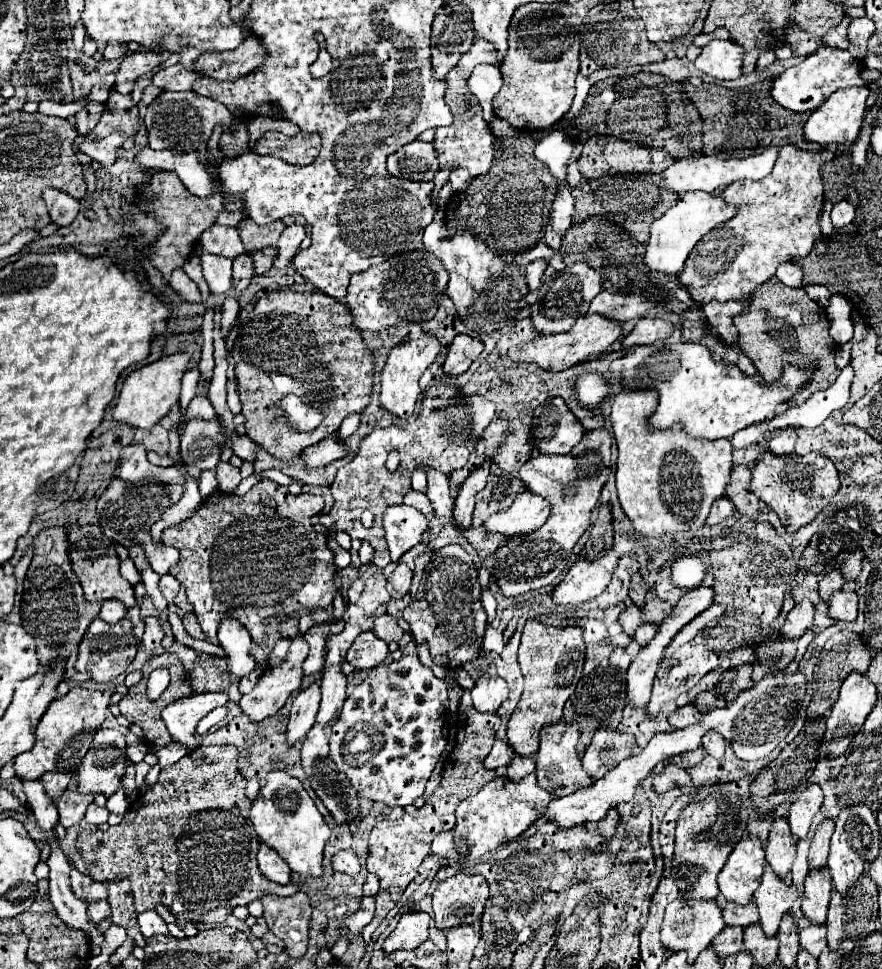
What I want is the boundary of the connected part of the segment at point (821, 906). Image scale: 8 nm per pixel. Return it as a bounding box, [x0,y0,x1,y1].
[801,868,831,924]

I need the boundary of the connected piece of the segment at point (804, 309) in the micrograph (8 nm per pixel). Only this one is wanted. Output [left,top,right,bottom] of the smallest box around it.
[733,276,839,406]

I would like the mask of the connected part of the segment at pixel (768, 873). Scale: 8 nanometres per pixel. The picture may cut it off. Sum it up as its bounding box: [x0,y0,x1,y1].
[753,864,797,936]

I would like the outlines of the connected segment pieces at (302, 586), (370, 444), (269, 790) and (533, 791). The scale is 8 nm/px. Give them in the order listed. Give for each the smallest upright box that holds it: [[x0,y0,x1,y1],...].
[[161,480,335,642],[319,396,495,550],[249,770,331,876],[431,774,553,862]]

